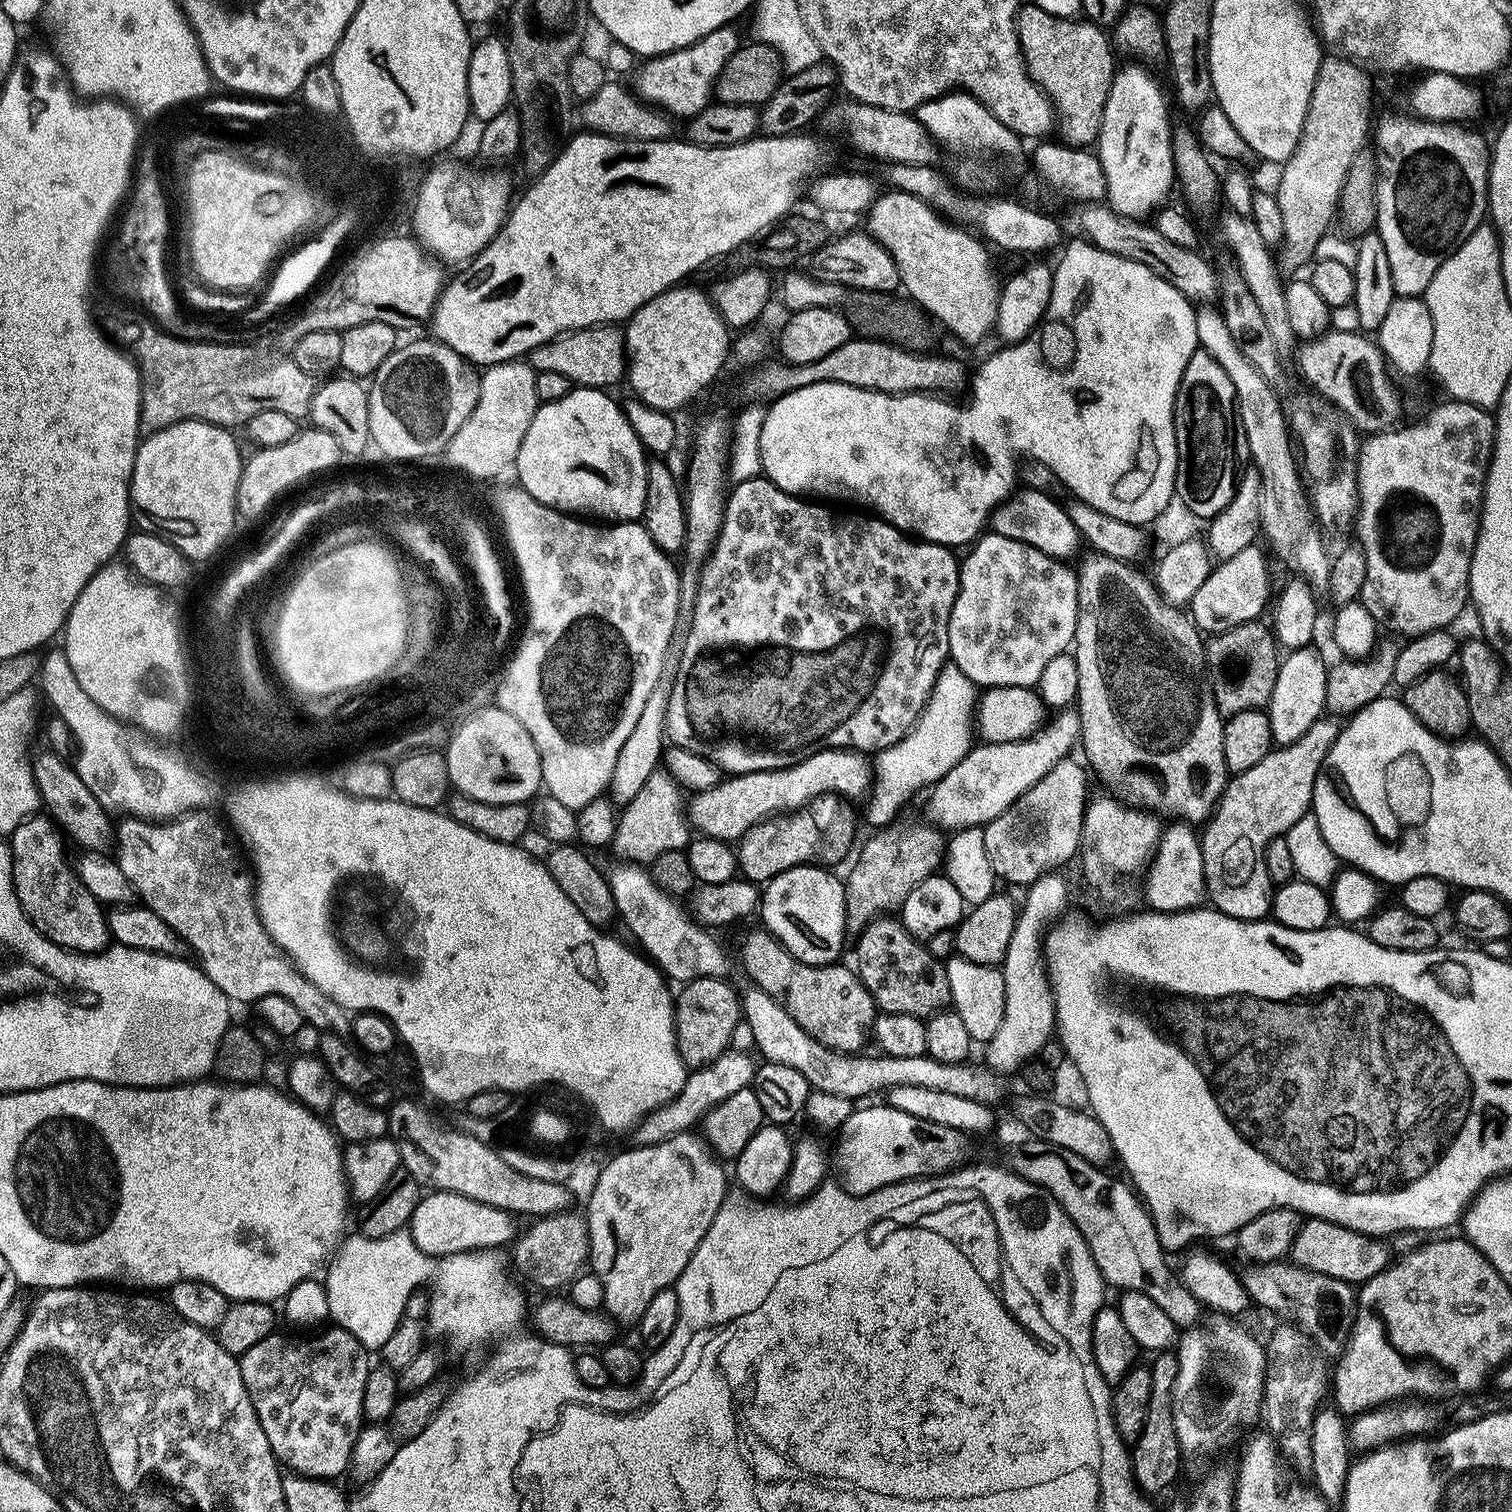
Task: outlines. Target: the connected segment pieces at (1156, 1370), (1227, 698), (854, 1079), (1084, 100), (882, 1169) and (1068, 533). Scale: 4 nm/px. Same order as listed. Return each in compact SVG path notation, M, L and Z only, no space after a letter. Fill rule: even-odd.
M1161 1351L1155 1358L1157 1360L1151 1361L1150 1364L1152 1385L1142 1434L1130 1452L1132 1463L1135 1465L1133 1476L1140 1491L1145 1494L1166 1491L1175 1482L1176 1475L1180 1472L1176 1463L1182 1460L1178 1434L1174 1430L1174 1402L1172 1401L1172 1395L1176 1393L1176 1379L1180 1373L1180 1362L1171 1351ZM1151 1464L1157 1464L1157 1468L1151 1468Z
M1251 620L1207 637L1204 645L1206 672L1221 716L1227 718L1246 710L1267 709L1280 669L1281 657L1276 656L1276 652L1276 637L1271 627L1260 620Z
M756 985L741 987L741 1013L752 1034L758 1051L769 1064L781 1064L798 1070L806 1078L809 1089L826 1096L837 1096L847 1100L859 1101L859 1096L868 1096L871 1092L883 1093L894 1086L926 1086L930 1090L942 1090L942 1094L958 1094L958 1098L974 1098L983 1104L999 1105L1004 1096L1005 1077L989 1068L987 1063L943 1064L927 1054L914 1058L897 1056L864 1056L865 1054L845 1054L835 1052L814 1039L809 1032L802 1030L790 1014L770 994L766 994Z
M1028 2L1018 13L1018 31L1022 51L1033 77L1040 78L1043 72L1053 68L1056 76L1064 80L1061 84L1047 85L1049 97L1054 98L1058 120L1064 123L1067 143L1073 146L1088 146L1099 137L1100 126L1104 123L1104 107L1108 91L1112 89L1113 45L1101 29L1080 18L1058 20L1054 14L1046 14L1035 2Z
M880 1102L873 1108L857 1107L850 1118L839 1129L840 1141L834 1148L834 1168L840 1171L839 1183L851 1196L869 1196L879 1188L891 1184L920 1182L929 1176L943 1176L946 1172L954 1172L965 1163L968 1156L969 1137L963 1132L947 1128L934 1122L926 1122L922 1118L914 1118L914 1114L902 1114L902 1110L889 1108L887 1103Z
M1032 488L1017 491L1007 502L1000 505L992 513L990 528L995 535L1014 538L1018 542L1026 542L1042 554L1053 556L1055 560L1067 561L1082 547L1081 534L1067 516L1063 503L1052 500L1049 494L1036 492Z

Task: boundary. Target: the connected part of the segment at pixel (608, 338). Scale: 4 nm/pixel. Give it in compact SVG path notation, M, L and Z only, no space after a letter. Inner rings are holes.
M595 324L593 328L577 328L574 332L566 332L563 336L556 336L550 342L538 346L533 352L528 353L526 360L536 373L566 374L566 378L570 378L573 385L608 390L611 389L611 384L616 384L619 380L621 383L626 376L624 334L619 327L610 324Z

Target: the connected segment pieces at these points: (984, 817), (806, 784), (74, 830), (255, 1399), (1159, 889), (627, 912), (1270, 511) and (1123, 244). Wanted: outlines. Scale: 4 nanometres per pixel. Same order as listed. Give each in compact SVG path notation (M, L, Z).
M1060 710L1054 717L1036 733L1034 738L1002 742L1001 744L977 743L944 777L931 785L928 796L929 825L940 830L959 830L961 828L979 828L990 823L1003 814L1030 786L1034 786L1051 770L1059 760L1069 759L1073 755L1072 747L1077 747L1080 739L1080 713L1076 710Z
M830 748L827 752L815 752L807 760L801 760L799 764L791 768L776 768L773 772L751 772L741 776L729 775L721 779L719 784L707 788L705 792L697 792L691 797L686 808L686 815L693 829L697 833L713 836L715 840L726 840L729 842L739 841L740 838L760 821L769 817L778 817L781 814L793 813L797 809L803 809L812 803L815 798L825 796L828 793L835 793L841 798L850 796L869 795L874 784L874 772L870 767L870 760L867 755L855 750L841 750Z
M51 750L43 751L37 756L35 753L32 760L32 773L38 786L43 811L51 817L61 833L71 843L73 840L80 850L103 853L104 847L107 844L109 847L114 840L114 826L112 822L108 822L109 813L98 802L98 798L94 798L90 790L86 790L86 782L78 778L75 767L65 757Z
M339 1326L331 1327L325 1327L323 1329L325 1332L321 1336L312 1336L309 1340L295 1340L292 1336L273 1334L262 1338L262 1342L258 1342L258 1346L250 1346L245 1352L239 1353L238 1356L242 1382L246 1382L246 1394L250 1394L250 1402L254 1406L254 1414L258 1414L258 1422L262 1422L262 1430L266 1430L266 1442L270 1442L272 1452L277 1461L285 1469L291 1470L297 1476L313 1476L316 1480L329 1482L335 1481L337 1479L335 1476L340 1476L343 1472L345 1475L352 1463L354 1442L358 1438L362 1425L365 1423L364 1411L362 1410L362 1394L366 1390L366 1378L370 1371L370 1363L368 1364L369 1349L364 1348L362 1342L358 1342L358 1338L354 1338L354 1334L350 1334L345 1328Z
M1176 822L1163 829L1160 843L1152 856L1142 880L1142 896L1153 912L1187 912L1205 903L1204 859L1200 849L1201 837L1193 825Z
M618 862L606 877L614 898L617 915L640 942L639 947L660 969L667 979L685 984L694 979L726 978L734 962L724 954L709 929L699 925L680 908L675 897L665 894L653 882L651 873L643 866Z
M1204 304L1197 309L1195 337L1199 347L1222 366L1234 385L1237 415L1247 438L1249 459L1261 476L1259 504L1261 533L1274 547L1288 554L1289 566L1300 568L1299 575L1305 581L1311 582L1317 589L1327 589L1328 570L1332 560L1318 532L1319 525L1314 523L1314 514L1310 509L1310 502L1301 478L1287 417L1285 413L1284 416L1282 414L1280 402L1272 390L1273 385L1245 357L1241 345L1232 336L1227 317L1217 307L1216 309L1212 307L1214 306Z
M1085 204L1077 207L1076 212L1069 218L1068 224L1072 228L1080 227L1080 232L1085 241L1101 248L1103 252L1118 254L1118 258L1130 258L1134 262L1142 262L1158 278L1170 282L1174 290L1178 290L1188 300L1193 302L1212 302L1218 296L1218 276L1216 272L1199 256L1199 251L1183 249L1169 239L1164 238L1151 223L1131 216L1123 216L1113 210L1111 206L1099 204Z

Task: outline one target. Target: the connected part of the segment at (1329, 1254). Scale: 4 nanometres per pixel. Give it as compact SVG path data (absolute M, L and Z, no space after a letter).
M1308 1218L1301 1223L1300 1230L1294 1238L1290 1260L1291 1263L1310 1272L1326 1274L1330 1278L1347 1280L1349 1284L1359 1286L1388 1267L1392 1254L1389 1254L1385 1244L1385 1241L1377 1237L1363 1236L1362 1233L1341 1224Z

